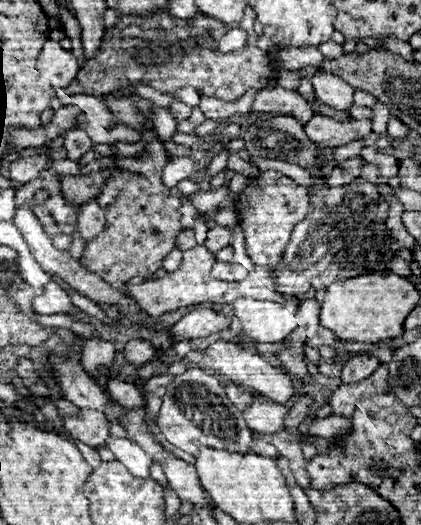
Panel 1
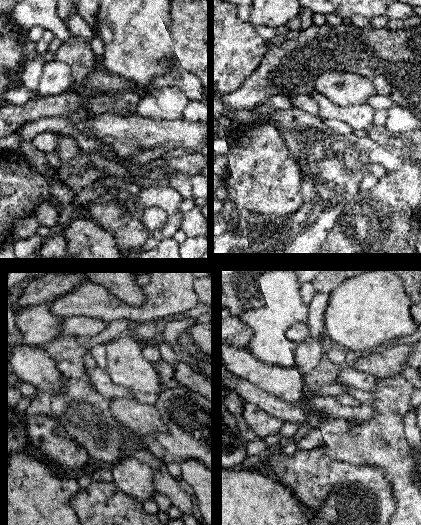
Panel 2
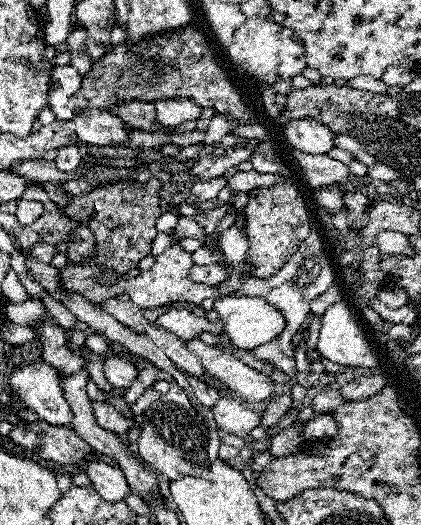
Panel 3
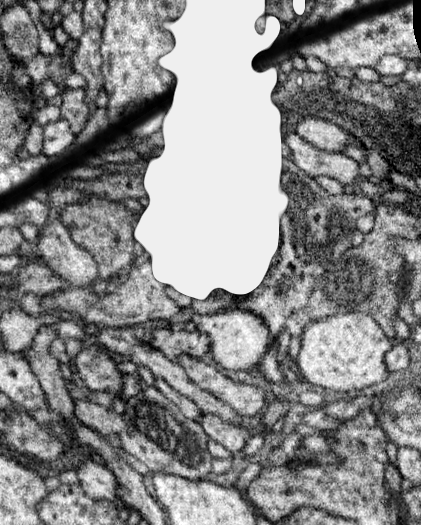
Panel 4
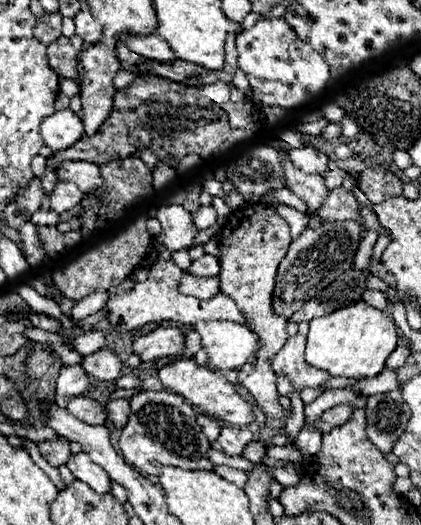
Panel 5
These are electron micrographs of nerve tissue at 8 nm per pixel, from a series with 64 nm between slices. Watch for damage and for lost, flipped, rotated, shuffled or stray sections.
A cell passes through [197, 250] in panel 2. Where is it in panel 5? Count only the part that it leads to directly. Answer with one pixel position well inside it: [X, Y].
[209, 265]

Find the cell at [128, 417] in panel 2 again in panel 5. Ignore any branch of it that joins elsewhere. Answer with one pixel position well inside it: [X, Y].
[86, 410]

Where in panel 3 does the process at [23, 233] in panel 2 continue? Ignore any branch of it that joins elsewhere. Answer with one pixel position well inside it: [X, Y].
[44, 253]

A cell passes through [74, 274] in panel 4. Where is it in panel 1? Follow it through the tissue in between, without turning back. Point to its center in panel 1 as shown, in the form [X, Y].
[92, 220]

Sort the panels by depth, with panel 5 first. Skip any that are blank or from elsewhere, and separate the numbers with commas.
5, 1, 3, 4, 2

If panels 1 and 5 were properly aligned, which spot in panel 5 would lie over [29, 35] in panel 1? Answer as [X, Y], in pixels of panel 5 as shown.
[34, 97]

